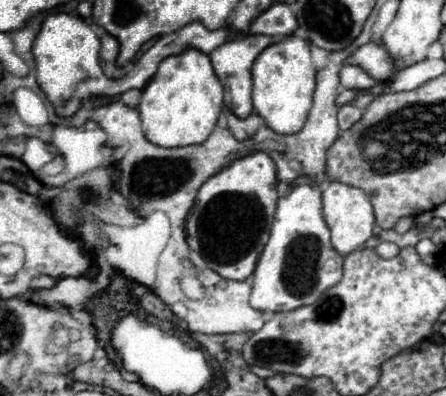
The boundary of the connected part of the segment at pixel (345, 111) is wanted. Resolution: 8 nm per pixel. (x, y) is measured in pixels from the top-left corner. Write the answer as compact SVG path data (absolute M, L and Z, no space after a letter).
M352 103L342 105L338 109L338 127L340 127L340 131L350 129L360 117L362 117L362 109L358 109L356 105L352 105Z

